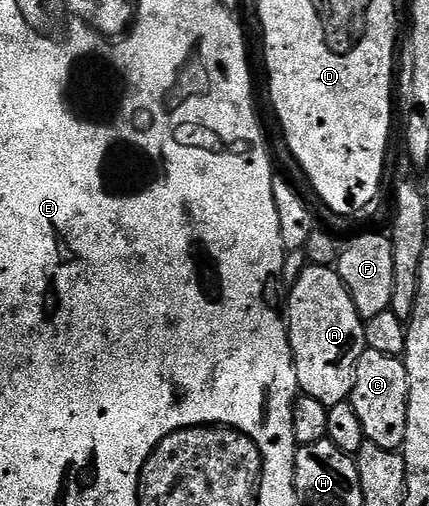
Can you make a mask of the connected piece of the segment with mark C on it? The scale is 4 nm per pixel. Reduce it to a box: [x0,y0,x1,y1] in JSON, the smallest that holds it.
[351,348,409,450]

